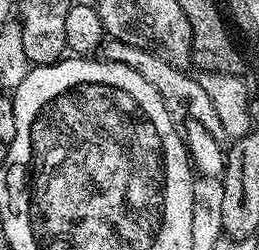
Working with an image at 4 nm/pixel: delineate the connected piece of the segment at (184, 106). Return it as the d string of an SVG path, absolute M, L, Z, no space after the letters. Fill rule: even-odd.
M109 38L103 41L100 56L101 59L108 60L112 64L123 64L136 70L136 74L140 74L140 78L144 78L144 82L149 82L156 89L156 94L160 94L160 98L171 116L181 118L183 121L195 120L200 122L200 126L204 126L204 130L208 130L208 134L217 138L224 137L226 132L225 126L222 125L225 124L224 118L212 102L209 88L201 79L197 80L196 77L189 76L191 74L189 71L172 66L167 60L148 50L140 50L140 46L128 46L128 42Z

